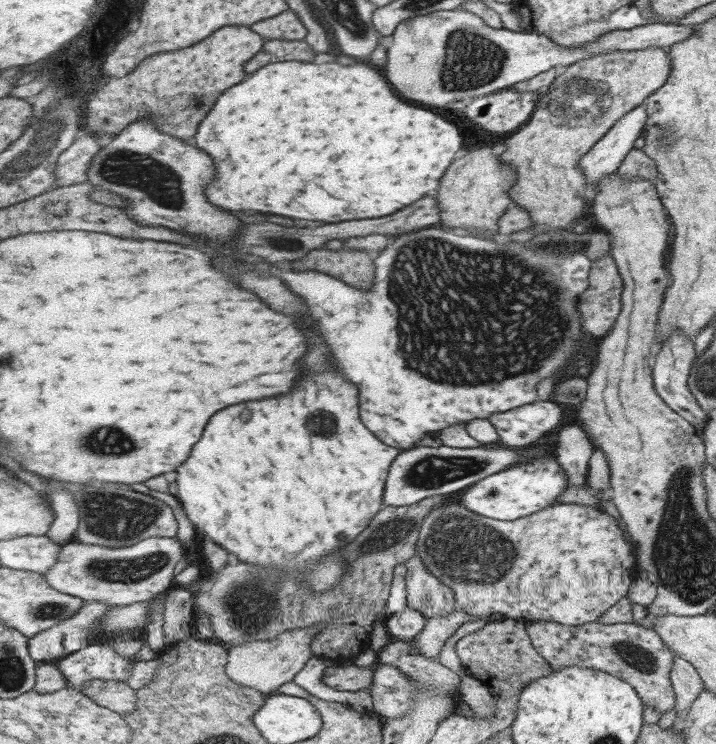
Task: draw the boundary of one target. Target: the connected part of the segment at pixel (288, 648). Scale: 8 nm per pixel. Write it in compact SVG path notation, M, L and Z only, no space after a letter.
M319 622L305 628L285 631L275 639L229 646L227 674L239 685L255 688L266 696L278 692L279 686L293 681L307 661L314 656L311 642L323 626L324 622Z

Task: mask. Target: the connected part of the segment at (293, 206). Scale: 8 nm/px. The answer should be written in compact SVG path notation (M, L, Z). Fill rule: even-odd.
M285 61L275 62L259 69L259 72L251 74L245 82L239 86L227 90L223 98L215 104L215 110L205 118L203 126L199 126L199 134L194 136L193 142L199 150L205 150L211 154L215 162L215 172L217 178L207 186L207 198L215 202L215 206L221 206L225 210L257 210L265 214L279 214L279 216L289 216L289 218L305 218L305 220L321 220L321 222L345 222L345 220L363 220L363 218L381 218L399 212L401 208L421 200L425 194L431 190L439 188L441 178L445 176L447 168L453 164L457 152L463 148L465 138L459 130L459 126L451 124L443 116L411 106L409 102L401 100L389 82L371 66L367 64L353 64L353 66L343 66L339 62L327 62L327 64L313 64L313 62Z

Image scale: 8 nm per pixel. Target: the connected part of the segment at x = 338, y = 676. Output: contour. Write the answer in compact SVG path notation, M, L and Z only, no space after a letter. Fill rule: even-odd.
M338 663L324 669L323 683L337 690L369 690L373 684L373 674L376 667L361 668L361 666Z

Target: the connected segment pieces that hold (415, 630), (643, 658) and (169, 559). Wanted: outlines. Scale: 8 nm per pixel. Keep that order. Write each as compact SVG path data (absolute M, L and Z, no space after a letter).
M411 607L387 617L385 626L394 640L408 641L415 639L425 628L428 618L417 609Z
M551 621L528 622L527 632L534 647L550 662L554 670L580 666L599 669L630 682L643 699L644 708L653 705L661 711L671 711L674 692L671 688L671 647L659 633L643 625L614 625L592 622L587 625L566 625Z
M177 537L147 538L123 548L73 542L61 549L59 563L42 576L59 592L84 601L127 605L151 601L172 588L178 564L186 553L187 549Z

